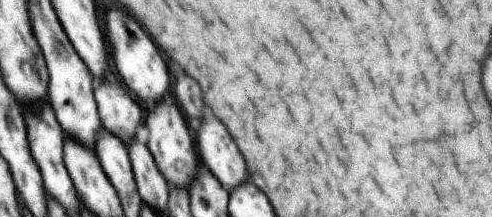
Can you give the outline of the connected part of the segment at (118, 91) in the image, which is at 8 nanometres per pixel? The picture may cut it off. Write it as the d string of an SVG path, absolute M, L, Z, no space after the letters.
M108 80L94 82L94 99L98 104L99 119L104 129L117 136L124 144L134 138L136 126L142 123L138 101L124 86L114 86Z

